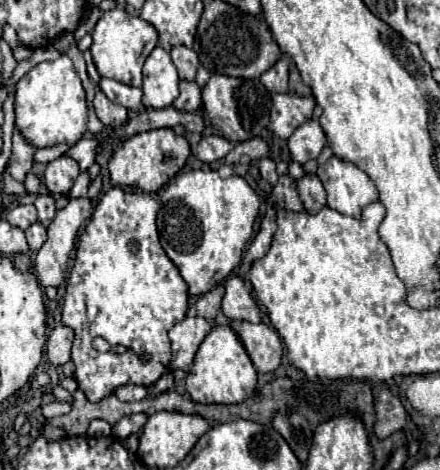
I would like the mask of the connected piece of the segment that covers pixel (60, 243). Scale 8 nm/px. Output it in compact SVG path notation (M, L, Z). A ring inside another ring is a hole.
M87 196L71 198L65 208L57 210L53 222L49 224L49 238L41 246L41 250L37 252L37 258L35 258L35 276L43 286L59 286L65 280L69 256L71 256L73 246L75 246L75 236L89 216L91 216L91 200Z

